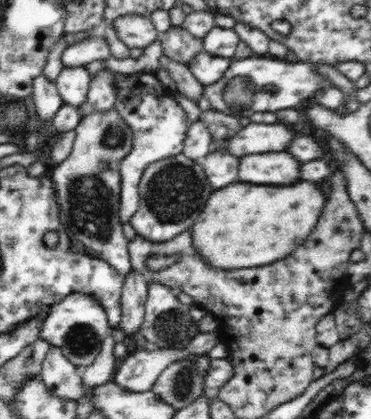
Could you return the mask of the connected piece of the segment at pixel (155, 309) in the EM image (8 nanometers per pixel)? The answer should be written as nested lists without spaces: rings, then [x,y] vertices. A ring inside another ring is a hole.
[[[151,281],[148,284],[144,320],[142,320],[139,332],[147,342],[155,344],[157,348],[180,350],[199,333],[197,323],[191,319],[190,306],[178,301],[176,292],[177,290],[160,281]]]

